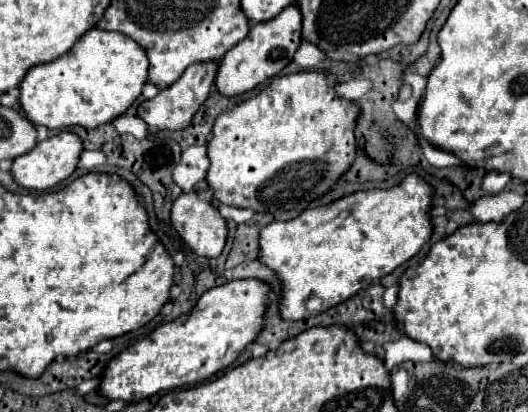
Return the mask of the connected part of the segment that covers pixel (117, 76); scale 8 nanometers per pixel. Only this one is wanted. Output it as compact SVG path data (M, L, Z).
M93 27L77 39L67 55L51 63L33 65L25 73L19 85L21 113L33 125L47 129L67 129L73 125L93 129L113 121L133 105L147 83L147 67L145 51L141 51L141 45L133 43L133 39Z

